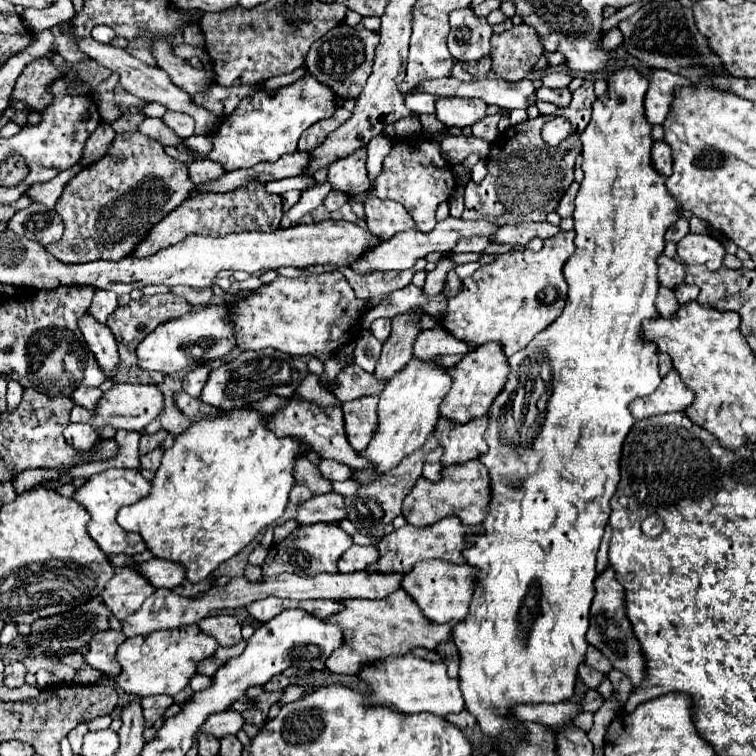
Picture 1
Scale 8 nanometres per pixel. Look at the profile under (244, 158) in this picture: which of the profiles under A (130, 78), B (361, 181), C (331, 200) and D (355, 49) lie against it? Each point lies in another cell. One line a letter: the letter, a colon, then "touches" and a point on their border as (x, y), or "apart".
A: touches (215, 128)
B: apart
C: apart
D: touches (325, 84)

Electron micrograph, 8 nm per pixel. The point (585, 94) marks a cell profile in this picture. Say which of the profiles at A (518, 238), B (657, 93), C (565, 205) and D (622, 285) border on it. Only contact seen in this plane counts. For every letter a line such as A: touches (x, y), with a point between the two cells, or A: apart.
A: touches (522, 222)
B: apart
C: touches (561, 196)
D: touches (586, 125)

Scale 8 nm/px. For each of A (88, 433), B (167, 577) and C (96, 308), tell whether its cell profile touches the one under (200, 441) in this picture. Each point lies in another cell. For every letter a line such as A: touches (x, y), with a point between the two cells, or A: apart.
A: apart
B: touches (174, 562)
C: apart

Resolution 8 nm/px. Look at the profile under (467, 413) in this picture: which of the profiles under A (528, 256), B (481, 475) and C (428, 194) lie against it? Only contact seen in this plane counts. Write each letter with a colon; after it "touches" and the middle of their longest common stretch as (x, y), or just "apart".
A: touches (494, 342)
B: apart
C: apart

